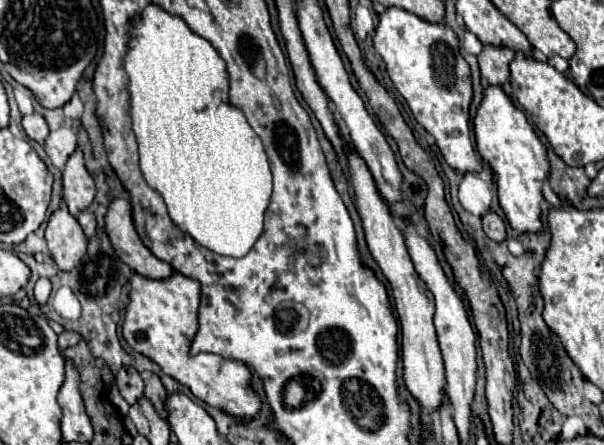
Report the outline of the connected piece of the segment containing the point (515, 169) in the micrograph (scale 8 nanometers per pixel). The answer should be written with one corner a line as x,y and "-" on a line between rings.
486,86
484,98
476,110
474,134
480,156
492,166
496,186
500,190
500,206
516,232
540,232
540,200
542,182
550,174
546,148
538,140
534,128
528,124
524,112
514,106
510,96
500,86

